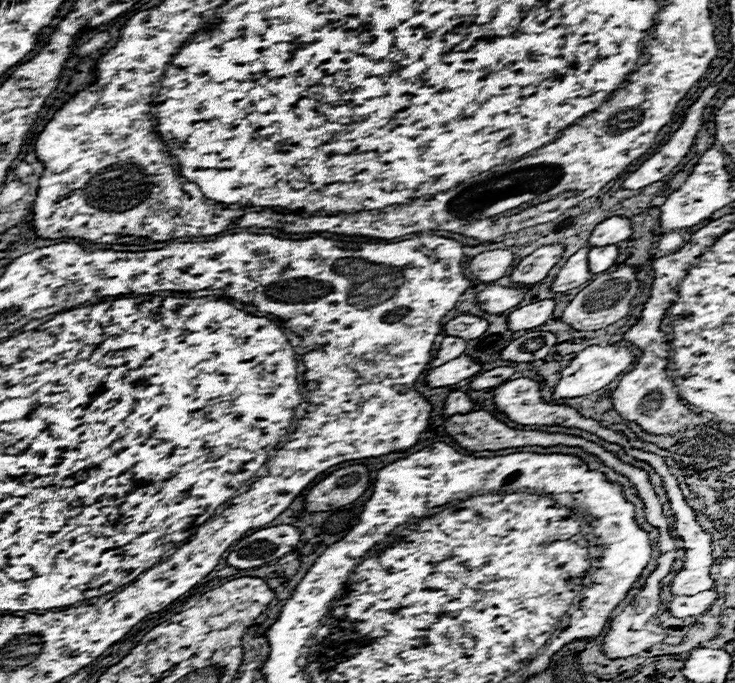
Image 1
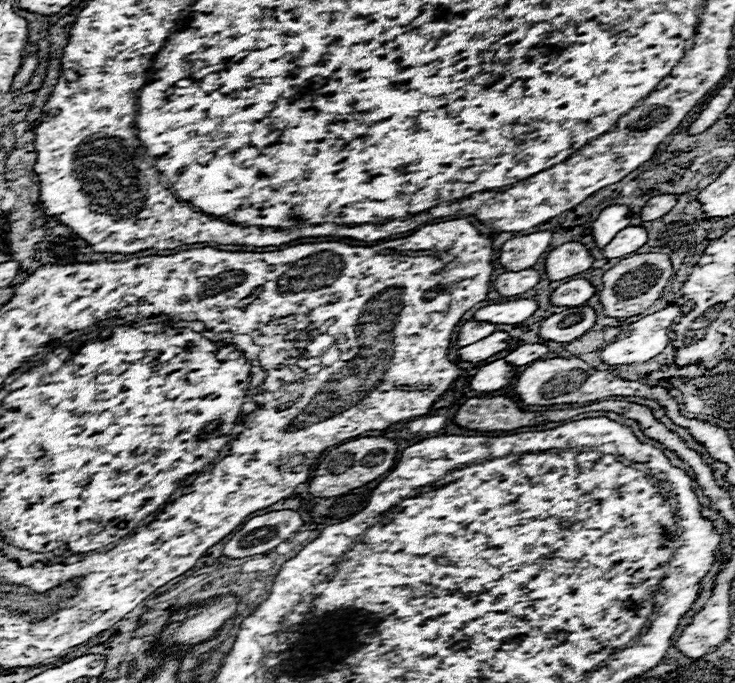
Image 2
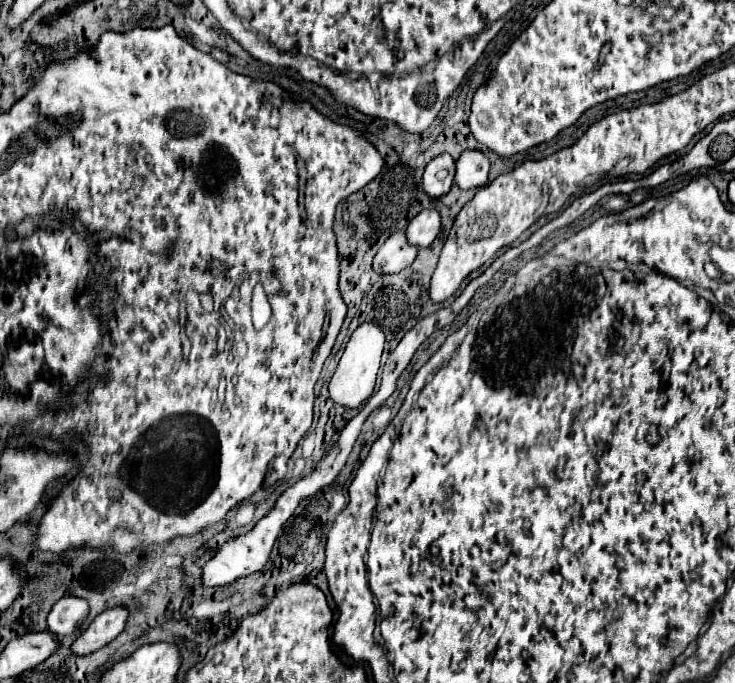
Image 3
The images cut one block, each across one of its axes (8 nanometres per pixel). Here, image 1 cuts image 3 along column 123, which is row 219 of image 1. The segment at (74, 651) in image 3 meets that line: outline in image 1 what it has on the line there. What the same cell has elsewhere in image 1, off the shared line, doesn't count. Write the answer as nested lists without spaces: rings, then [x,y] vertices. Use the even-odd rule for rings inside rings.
[[[612,216],[612,218],[600,222],[592,230],[588,244],[592,244],[592,246],[608,246],[608,244],[618,244],[622,240],[628,240],[630,236],[632,236],[632,222],[630,222],[630,218]]]

